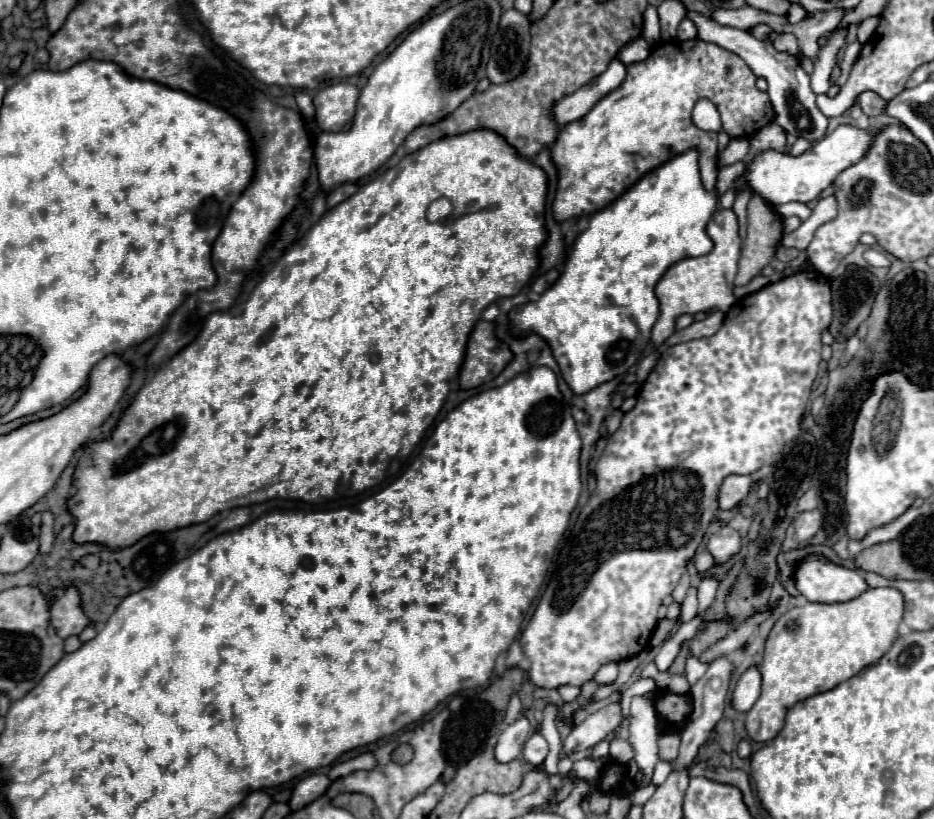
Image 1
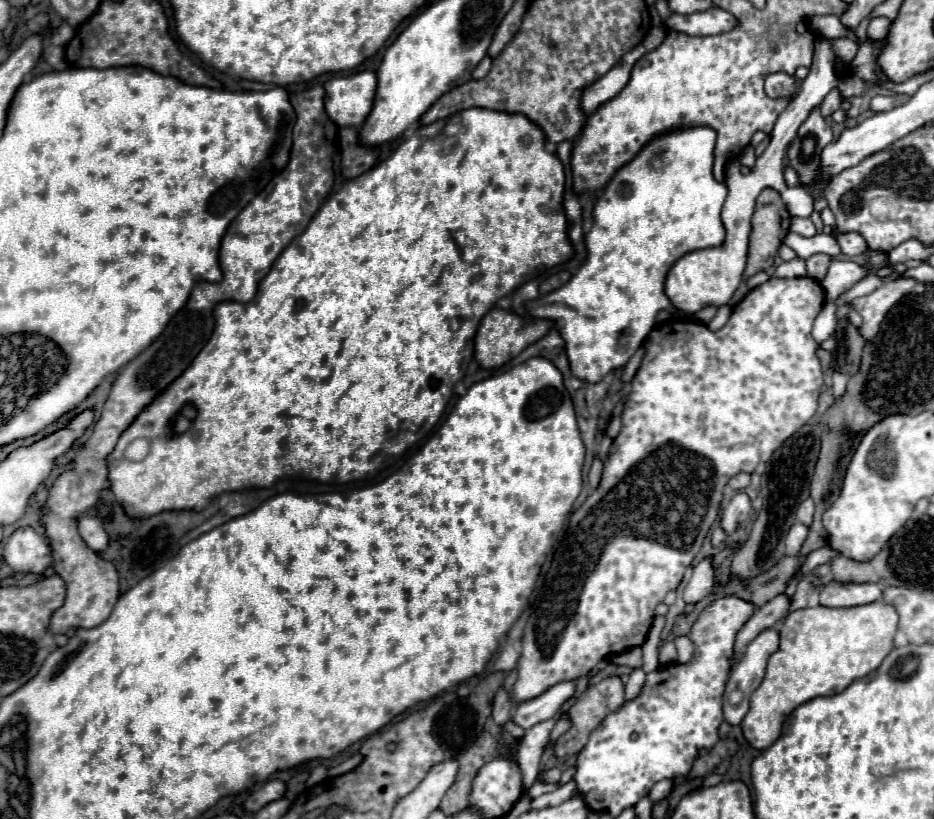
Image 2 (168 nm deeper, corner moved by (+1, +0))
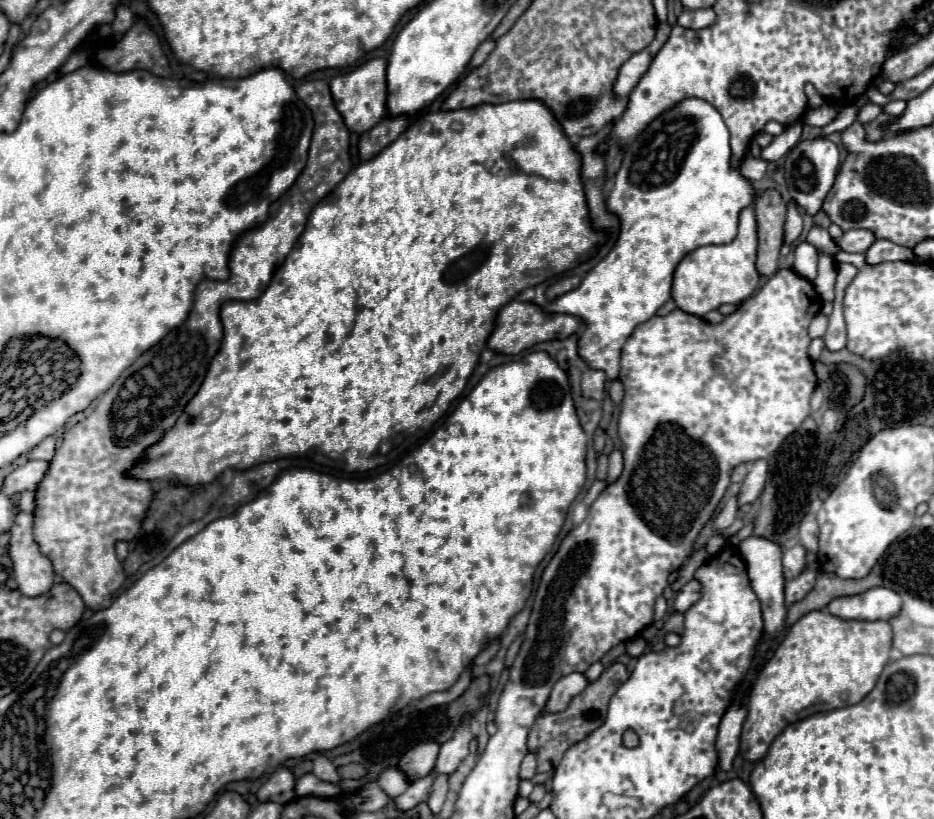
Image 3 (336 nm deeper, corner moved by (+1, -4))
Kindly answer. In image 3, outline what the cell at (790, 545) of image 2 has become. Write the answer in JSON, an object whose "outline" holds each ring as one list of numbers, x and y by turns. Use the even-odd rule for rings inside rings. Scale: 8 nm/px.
{"outline":[[796,544,792,548,786,548,782,552,782,566,784,566,784,578,792,580,800,576,806,560,806,548,802,544]]}

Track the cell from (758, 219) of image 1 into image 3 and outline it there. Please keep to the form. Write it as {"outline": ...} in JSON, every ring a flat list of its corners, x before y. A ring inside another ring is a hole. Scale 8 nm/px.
{"outline":[[764,190,756,206,758,222,758,260,756,270,762,276,772,276,778,270,780,246,784,242,784,220,786,220,786,202,778,190]]}

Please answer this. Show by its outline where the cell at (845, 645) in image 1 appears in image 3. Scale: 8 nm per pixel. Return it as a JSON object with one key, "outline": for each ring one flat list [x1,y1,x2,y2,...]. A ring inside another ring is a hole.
{"outline":[[822,610,808,612,806,616,802,616,796,624,790,626,788,634,776,648,774,656,764,664,754,682,748,702,748,716,744,720,740,736,740,754,752,762,762,760,774,738,788,724,812,716,816,712,828,712,834,708,852,706,860,702,874,688,882,668,888,664,890,648,892,648,892,626,886,620,874,620,874,622,842,620]]}

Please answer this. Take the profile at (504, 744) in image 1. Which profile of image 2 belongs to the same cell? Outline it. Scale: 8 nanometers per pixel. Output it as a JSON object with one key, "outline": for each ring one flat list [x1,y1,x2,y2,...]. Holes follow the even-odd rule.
{"outline":[[572,680,560,682,550,690,546,690,544,694,540,694,538,698,518,704,518,708,514,710,514,722,524,730,528,730,538,722,550,720,556,716,562,704,574,696,574,692,576,692,576,684]]}

